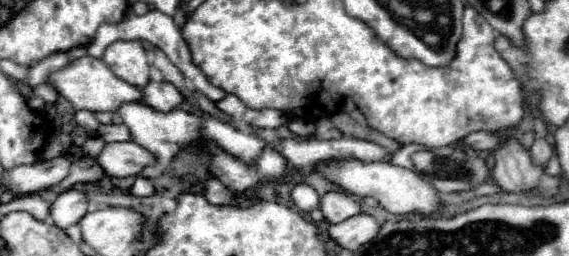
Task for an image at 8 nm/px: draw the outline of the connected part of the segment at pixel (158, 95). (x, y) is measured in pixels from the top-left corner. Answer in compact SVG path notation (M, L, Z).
M149 82L149 86L143 88L143 102L159 112L169 112L179 108L179 104L183 102L183 96L169 82Z

